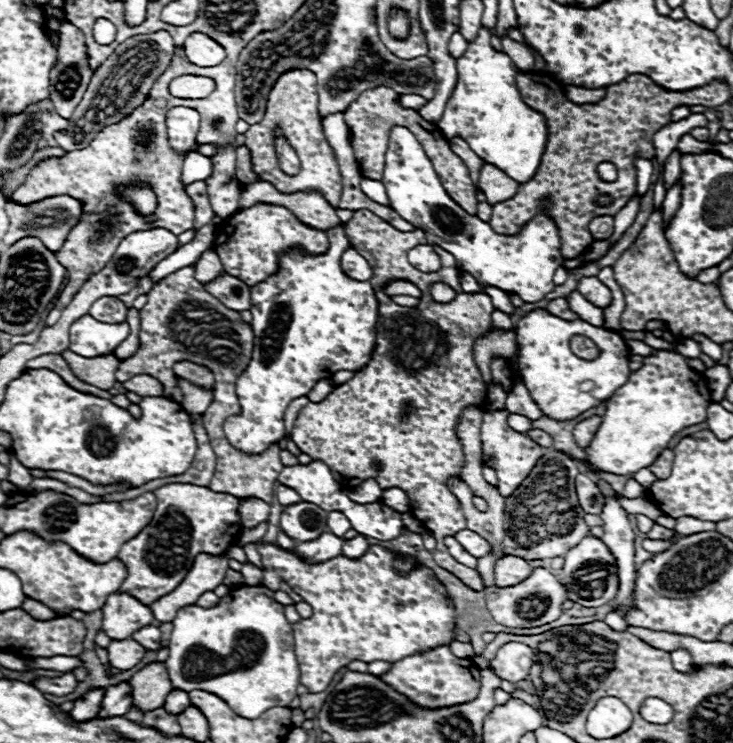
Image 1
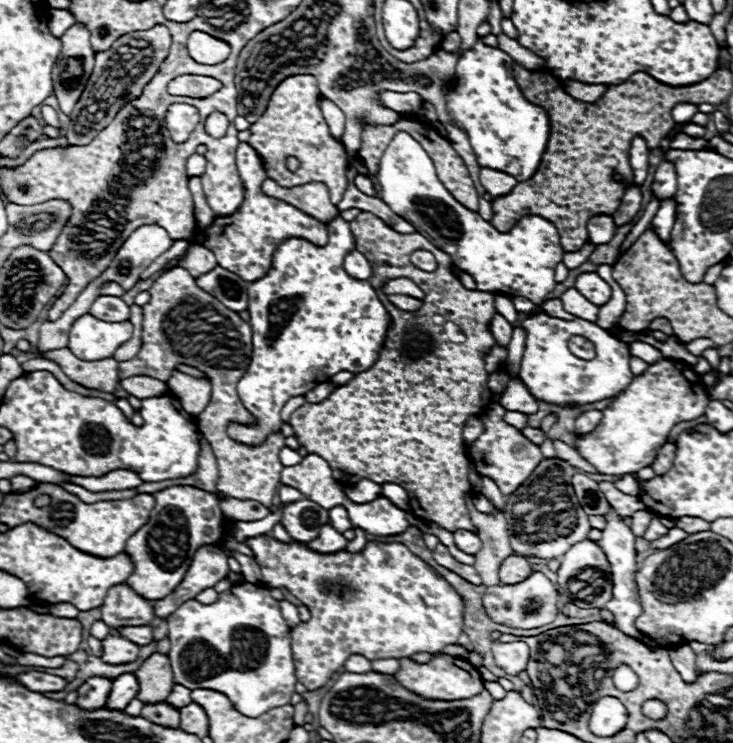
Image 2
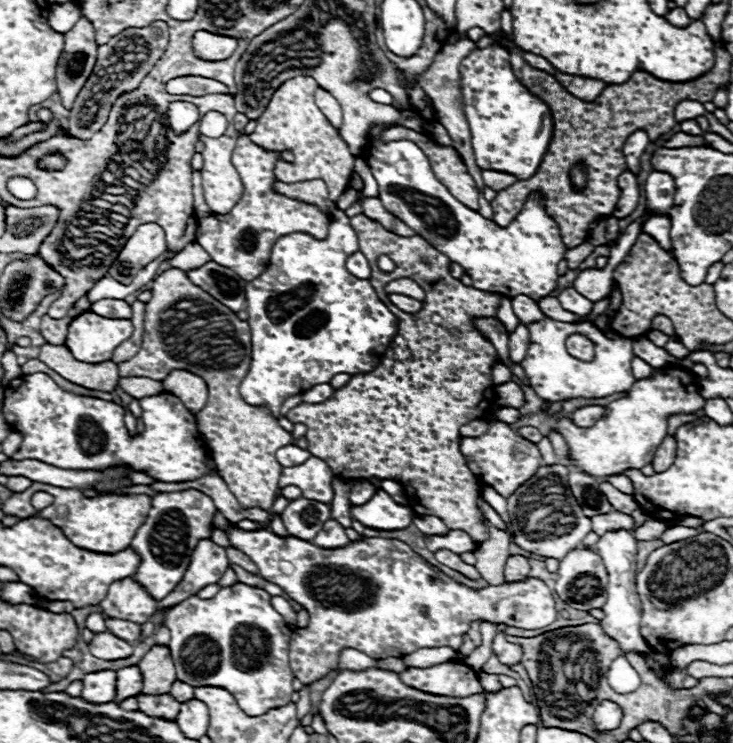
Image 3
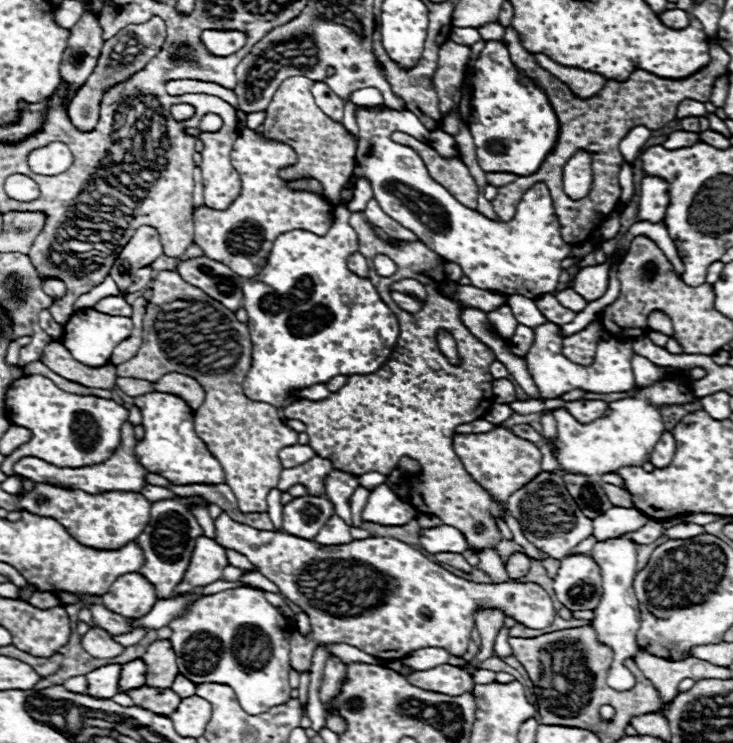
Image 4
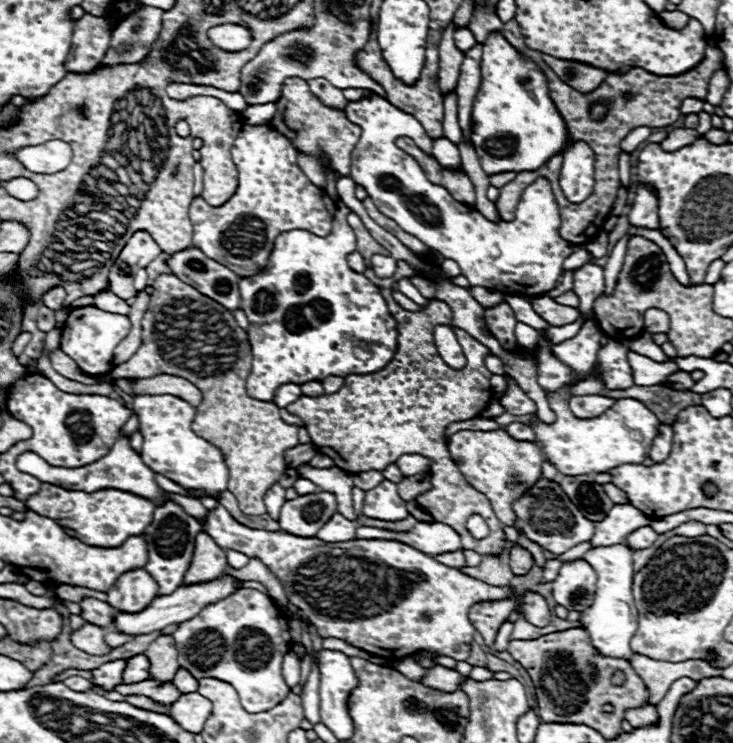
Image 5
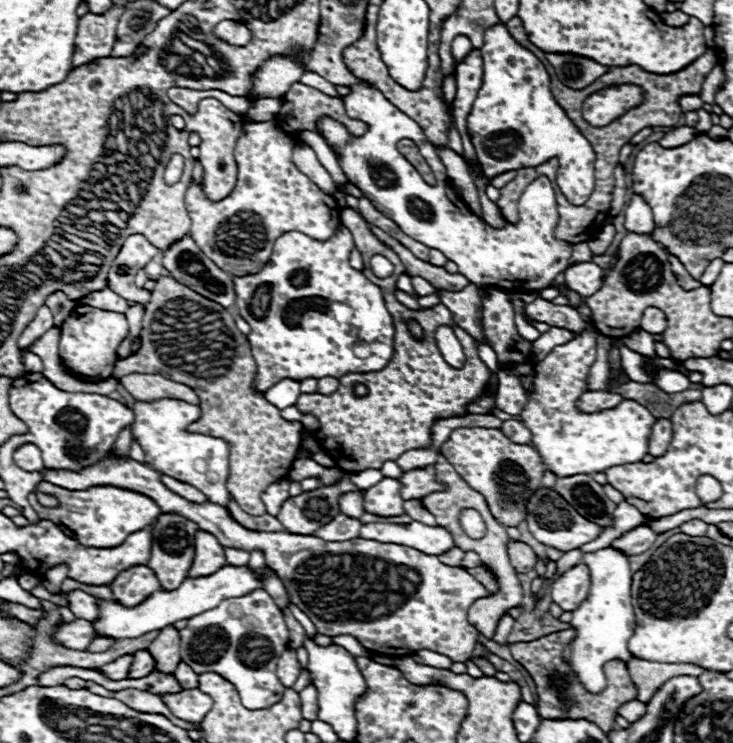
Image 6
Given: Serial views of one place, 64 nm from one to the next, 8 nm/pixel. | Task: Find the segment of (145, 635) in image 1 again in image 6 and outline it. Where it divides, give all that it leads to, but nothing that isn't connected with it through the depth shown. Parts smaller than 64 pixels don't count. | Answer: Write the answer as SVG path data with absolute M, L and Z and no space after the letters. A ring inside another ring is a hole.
M72 590L70 594L64 594L64 598L68 600L68 608L76 618L84 618L84 620L94 620L98 616L96 610L96 600L94 596L82 592L82 590Z

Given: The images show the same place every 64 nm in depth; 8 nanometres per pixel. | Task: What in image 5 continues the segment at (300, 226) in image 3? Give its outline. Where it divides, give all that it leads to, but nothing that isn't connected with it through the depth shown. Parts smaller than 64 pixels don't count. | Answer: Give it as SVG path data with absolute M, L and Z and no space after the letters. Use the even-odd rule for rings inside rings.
M268 124L243 125L235 143L234 163L240 184L234 196L222 206L210 206L202 196L194 196L190 202L190 220L192 242L218 264L246 278L258 274L268 264L274 240L282 232L308 230L316 236L328 236L336 204L302 174L292 142Z

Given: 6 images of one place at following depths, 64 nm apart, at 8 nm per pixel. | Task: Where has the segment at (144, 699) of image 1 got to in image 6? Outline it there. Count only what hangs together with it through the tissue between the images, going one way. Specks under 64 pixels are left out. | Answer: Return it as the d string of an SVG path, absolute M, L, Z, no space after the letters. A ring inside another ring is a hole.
M174 626L162 628L148 652L156 660L156 670L174 672L180 662L180 632Z

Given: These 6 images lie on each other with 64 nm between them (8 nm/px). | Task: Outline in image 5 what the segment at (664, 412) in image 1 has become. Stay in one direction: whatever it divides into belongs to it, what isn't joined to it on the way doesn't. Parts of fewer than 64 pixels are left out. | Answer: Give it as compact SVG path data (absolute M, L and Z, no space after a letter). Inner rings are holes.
M572 384L564 386L556 392L546 392L548 404L556 414L552 424L544 424L536 414L532 418L534 434L538 436L538 444L542 444L544 458L556 466L556 470L564 476L580 476L580 474L600 474L608 472L620 464L642 464L648 458L654 436L658 434L660 420L638 400L624 398L616 402L610 410L596 418L576 418L570 412L568 400Z

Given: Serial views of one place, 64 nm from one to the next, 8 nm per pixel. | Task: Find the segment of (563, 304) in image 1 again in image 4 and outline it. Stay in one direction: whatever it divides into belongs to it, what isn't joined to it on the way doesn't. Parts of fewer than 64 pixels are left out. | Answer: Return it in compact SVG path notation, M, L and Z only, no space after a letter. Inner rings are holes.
M540 296L536 300L536 304L538 304L538 310L542 312L542 316L548 322L554 322L558 326L572 322L574 316L577 314L576 312L572 312L572 310L568 310L568 308L564 308L554 296Z

